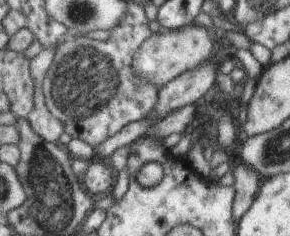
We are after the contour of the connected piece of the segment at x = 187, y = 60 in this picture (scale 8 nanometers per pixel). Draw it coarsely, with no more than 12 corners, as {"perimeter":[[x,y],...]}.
{"perimeter":[[208,21],[157,29],[132,60],[134,72],[164,87],[205,64]]}

